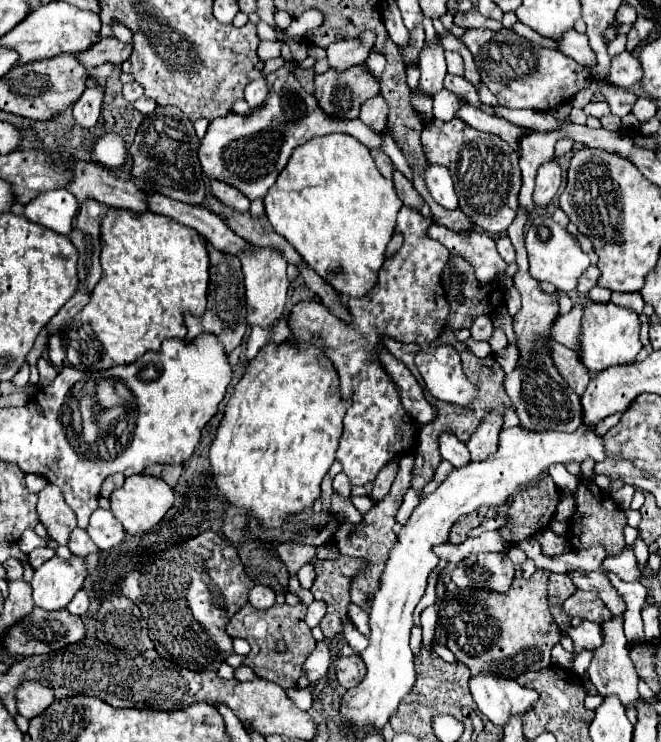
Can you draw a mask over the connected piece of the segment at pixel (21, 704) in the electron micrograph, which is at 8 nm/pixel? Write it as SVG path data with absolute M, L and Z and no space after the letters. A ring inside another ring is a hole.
M28 680L16 692L16 708L28 720L42 714L52 704L54 704L54 692L42 684L38 684L38 682Z

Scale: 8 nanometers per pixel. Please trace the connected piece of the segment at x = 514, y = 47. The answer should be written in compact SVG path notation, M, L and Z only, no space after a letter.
M474 28L468 30L462 40L474 54L482 82L490 88L496 88L498 104L504 108L530 108L548 112L562 102L568 102L590 82L590 74L582 70L582 66L574 58L562 54L560 50L534 46L526 38L506 28L502 28L500 32Z

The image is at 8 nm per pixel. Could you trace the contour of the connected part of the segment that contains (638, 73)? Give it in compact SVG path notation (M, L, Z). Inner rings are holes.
M622 52L612 58L612 68L610 68L610 80L616 86L632 86L642 78L642 68L638 64L638 58L634 58L630 52Z

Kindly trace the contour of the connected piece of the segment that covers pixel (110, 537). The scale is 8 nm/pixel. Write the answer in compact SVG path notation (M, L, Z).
M98 508L90 516L88 534L100 550L112 550L114 546L118 546L124 540L126 532L124 532L122 524L118 522L118 518L110 510Z

